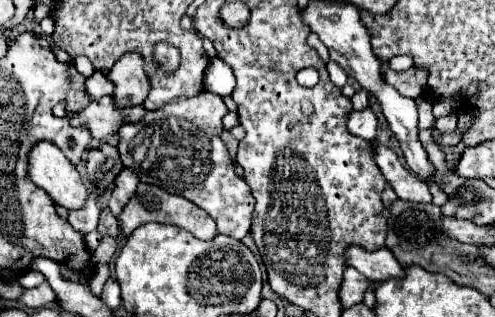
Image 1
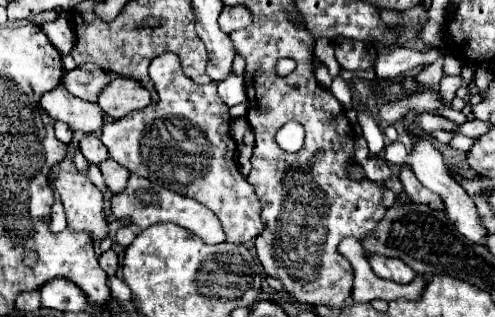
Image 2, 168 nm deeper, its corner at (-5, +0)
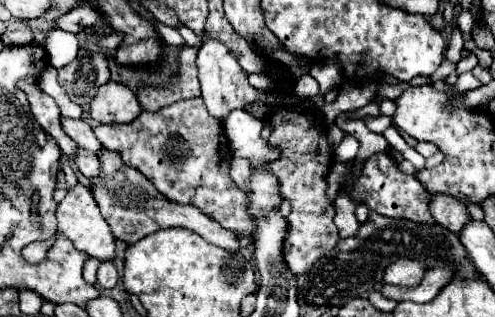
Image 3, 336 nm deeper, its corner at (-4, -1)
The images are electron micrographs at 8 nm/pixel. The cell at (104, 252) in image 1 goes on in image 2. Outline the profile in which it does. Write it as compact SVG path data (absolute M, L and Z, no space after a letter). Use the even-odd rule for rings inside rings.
M112 248L106 250L106 252L100 256L100 266L104 268L104 272L106 272L108 276L116 274L116 268L118 268L118 256L116 256L116 252L114 252Z

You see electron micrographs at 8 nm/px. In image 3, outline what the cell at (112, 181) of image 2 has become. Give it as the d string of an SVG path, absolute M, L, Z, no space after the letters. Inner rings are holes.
M77 149L75 165L77 165L77 169L79 169L87 179L93 179L93 177L99 175L99 161L97 161L97 157L95 157L91 151Z

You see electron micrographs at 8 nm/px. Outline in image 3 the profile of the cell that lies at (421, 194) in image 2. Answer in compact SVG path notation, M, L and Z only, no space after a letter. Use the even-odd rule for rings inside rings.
M433 195L431 213L439 225L451 229L451 233L455 235L459 235L463 231L463 225L467 225L467 221L471 219L465 203L449 195Z

